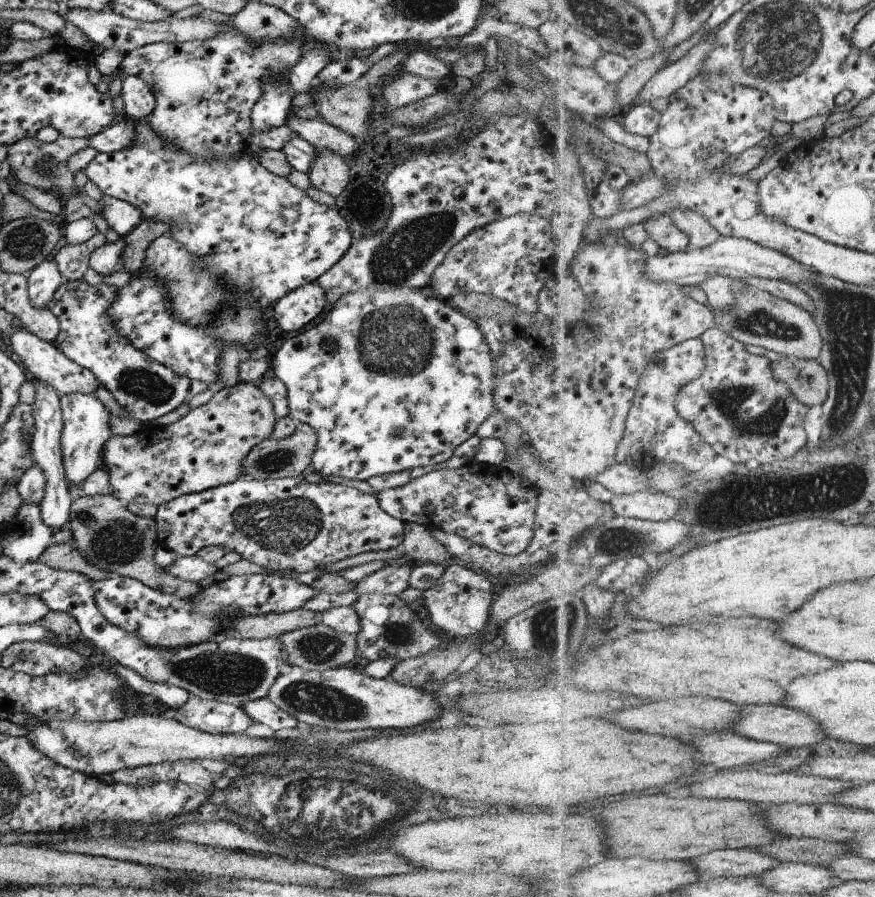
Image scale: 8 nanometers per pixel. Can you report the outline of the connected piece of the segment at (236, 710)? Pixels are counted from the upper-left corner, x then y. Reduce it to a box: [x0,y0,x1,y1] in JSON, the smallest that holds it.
[168,695,254,733]

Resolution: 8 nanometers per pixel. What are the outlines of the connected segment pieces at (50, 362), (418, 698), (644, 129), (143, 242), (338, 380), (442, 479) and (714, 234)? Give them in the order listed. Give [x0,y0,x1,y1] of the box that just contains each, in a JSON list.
[[9,329,97,395],[266,666,439,732],[619,103,662,139],[121,218,170,275],[269,290,495,481],[374,461,539,556],[668,208,722,248]]

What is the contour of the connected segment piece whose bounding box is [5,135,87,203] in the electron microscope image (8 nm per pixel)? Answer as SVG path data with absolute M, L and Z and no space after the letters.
M59 135L49 144L35 138L21 138L8 147L5 161L18 182L33 186L41 192L48 191L63 203L69 196L73 196L77 192L75 184L73 184L74 174L69 172L67 160L73 152L79 152L81 148L86 147L87 139L81 137L64 138Z

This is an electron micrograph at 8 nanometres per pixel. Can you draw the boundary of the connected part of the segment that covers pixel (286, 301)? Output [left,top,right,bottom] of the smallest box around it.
[271,281,324,332]

